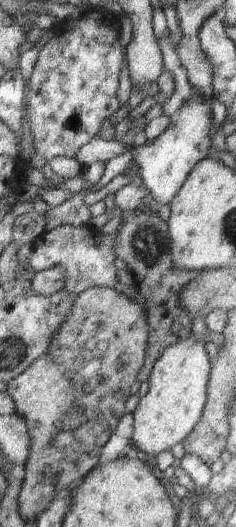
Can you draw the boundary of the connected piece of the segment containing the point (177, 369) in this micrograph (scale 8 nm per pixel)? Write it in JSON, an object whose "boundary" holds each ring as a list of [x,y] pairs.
{"boundary":[[[189,335],[168,346],[154,362],[148,392],[140,398],[132,413],[134,429],[131,440],[139,450],[154,455],[170,450],[178,442],[183,442],[199,422],[213,365],[204,344],[204,341]]]}

